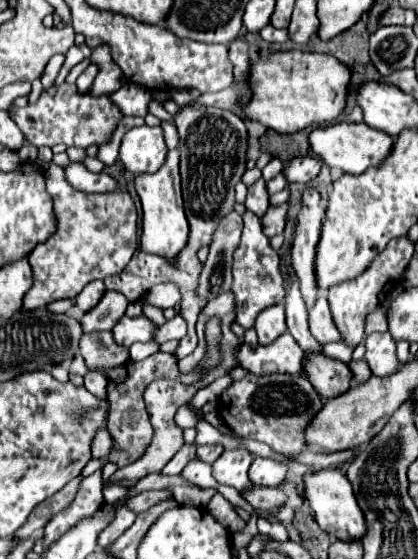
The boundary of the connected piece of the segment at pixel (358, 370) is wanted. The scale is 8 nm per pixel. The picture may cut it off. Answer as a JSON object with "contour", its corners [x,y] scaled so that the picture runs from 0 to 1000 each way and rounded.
{"contour":[[[861,642],[861,646],[837,646],[833,657],[837,657],[837,664],[842,664],[842,689],[871,685],[871,682],[880,682],[885,671],[890,671],[871,642]]]}

